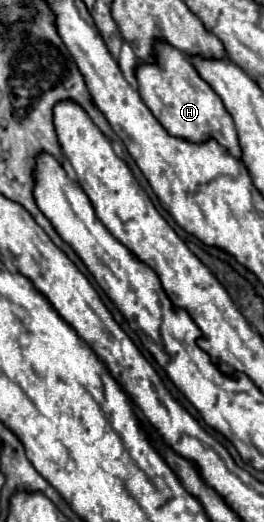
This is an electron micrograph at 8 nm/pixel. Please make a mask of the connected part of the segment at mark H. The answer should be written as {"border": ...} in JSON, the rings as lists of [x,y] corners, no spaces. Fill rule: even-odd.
{"border":[[[160,44],[160,50],[156,50],[156,62],[138,66],[136,80],[144,104],[152,110],[156,120],[166,128],[170,136],[194,144],[216,140],[228,150],[228,154],[242,162],[242,148],[232,116],[228,114],[222,98],[208,86],[208,82],[200,78],[194,64],[184,54],[180,54],[180,50],[176,50],[174,46]]]}

